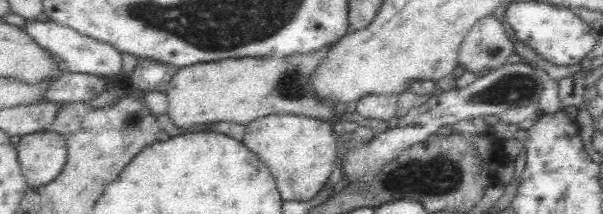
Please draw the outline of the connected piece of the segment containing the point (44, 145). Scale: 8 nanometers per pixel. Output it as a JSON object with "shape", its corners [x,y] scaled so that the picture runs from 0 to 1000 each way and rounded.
{"shape":[[[80,603],[36,631],[27,692],[35,808],[50,883],[90,841],[111,738],[109,650]]]}

